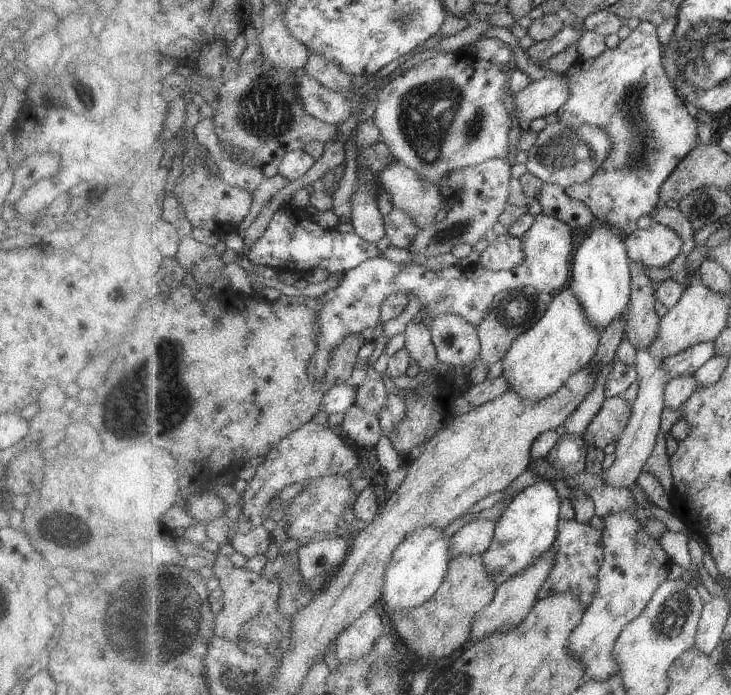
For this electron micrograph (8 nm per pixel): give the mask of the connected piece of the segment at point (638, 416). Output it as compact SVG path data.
M639 349L636 356L636 367L639 378L639 389L636 399L632 404L632 415L628 420L628 426L624 434L616 440L615 462L603 472L604 479L616 487L633 486L644 470L645 463L653 454L656 447L659 428L661 428L661 416L666 407L665 389L668 386L668 370L664 369L666 361L653 357L649 349Z

